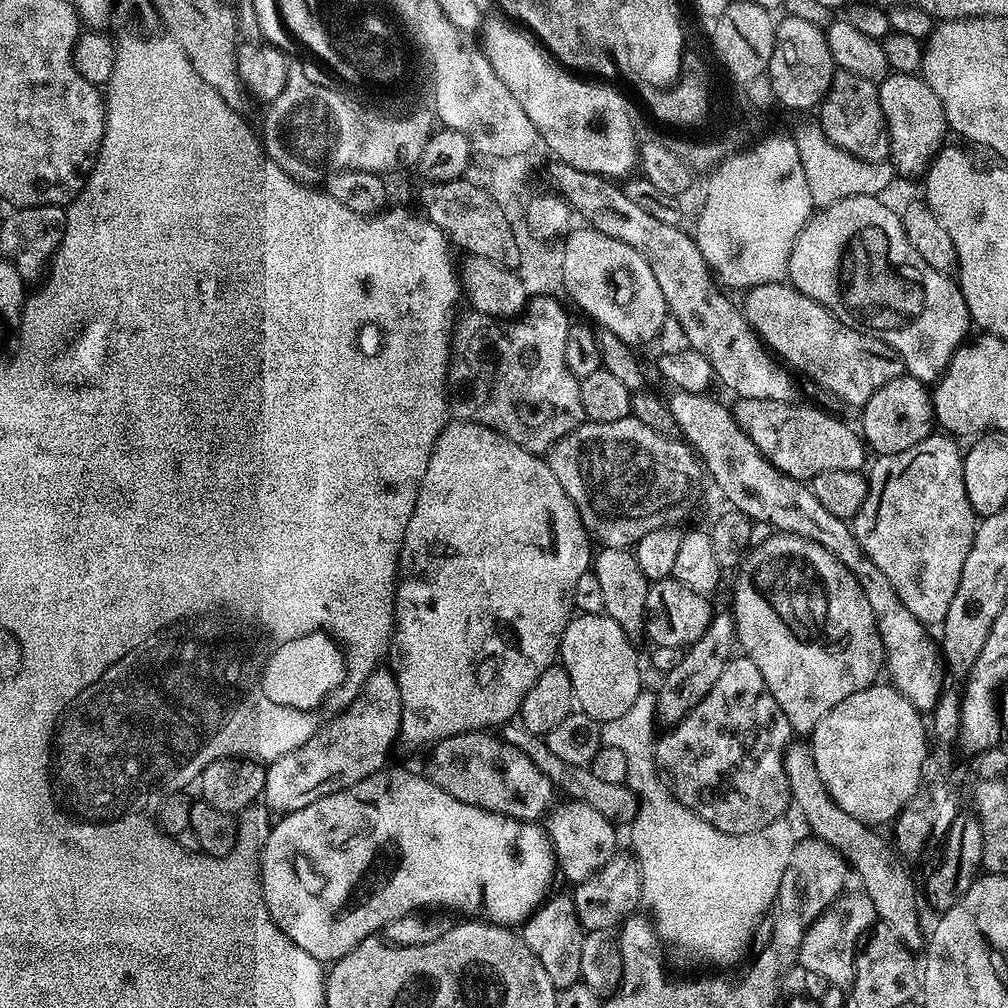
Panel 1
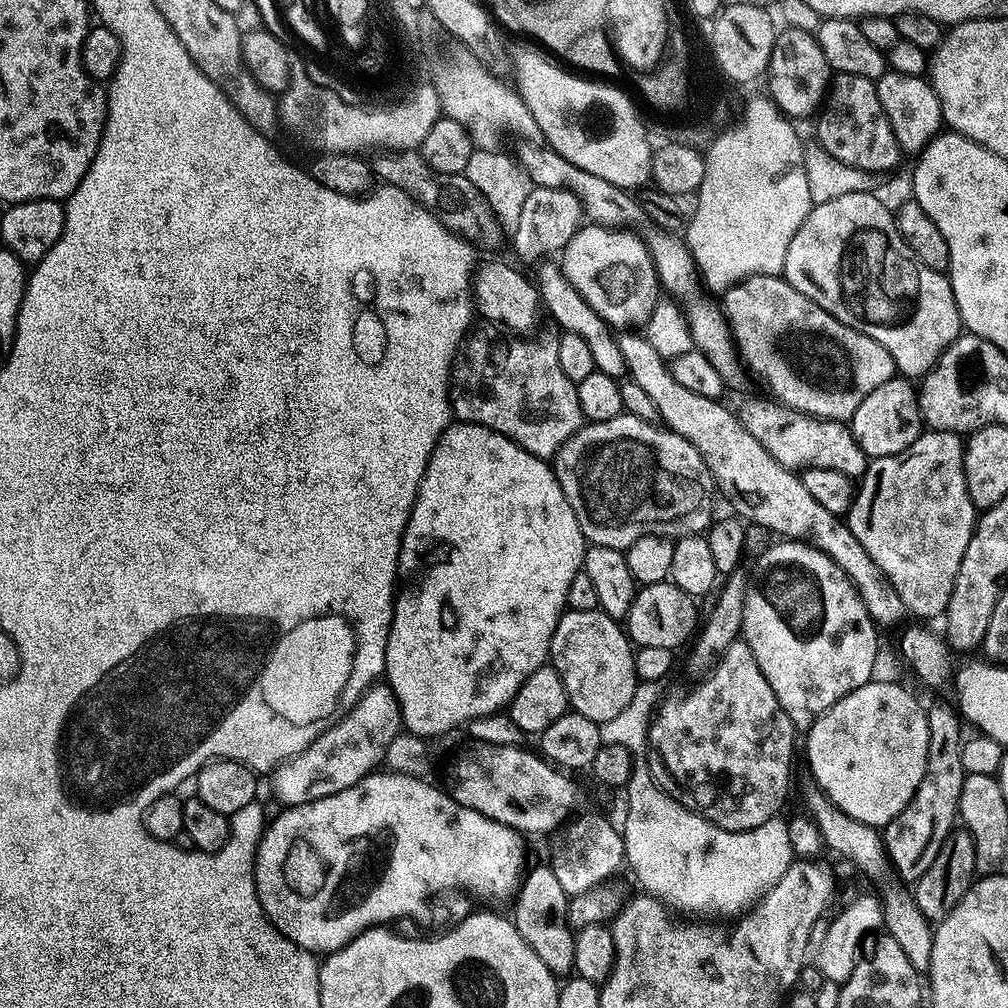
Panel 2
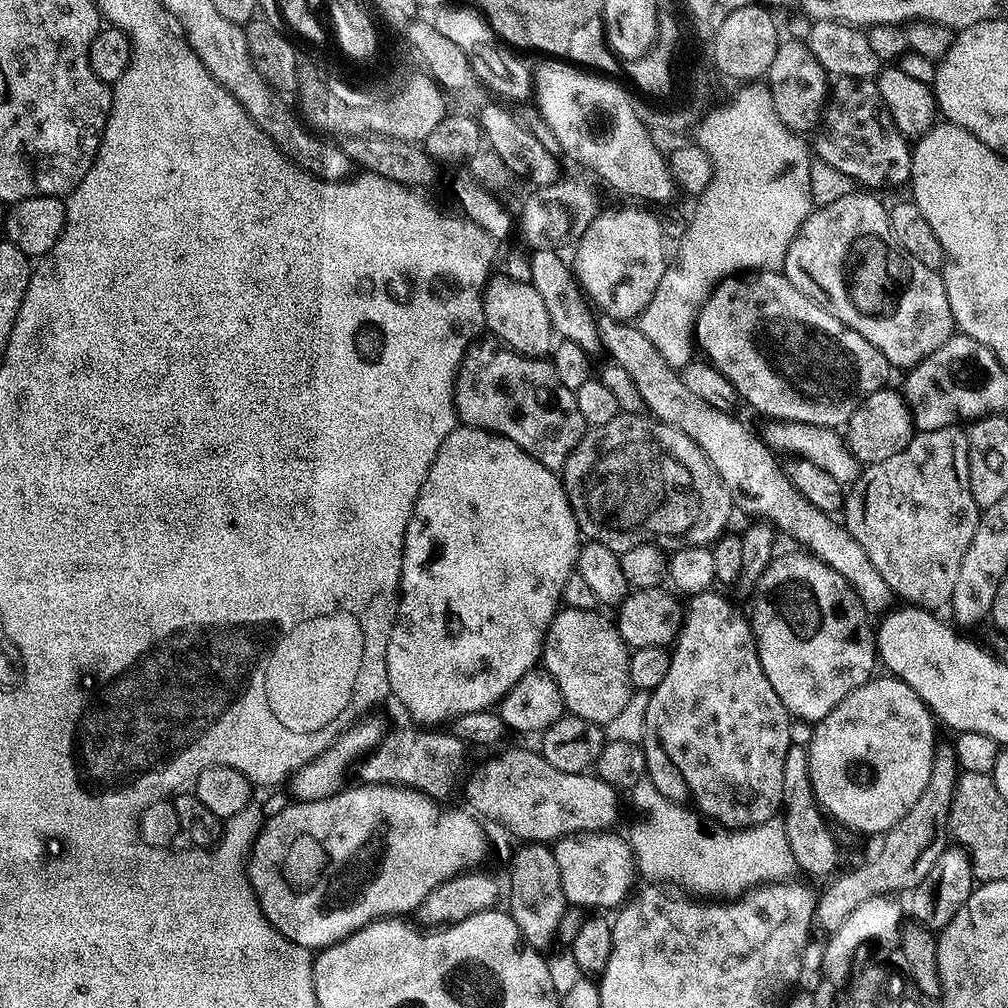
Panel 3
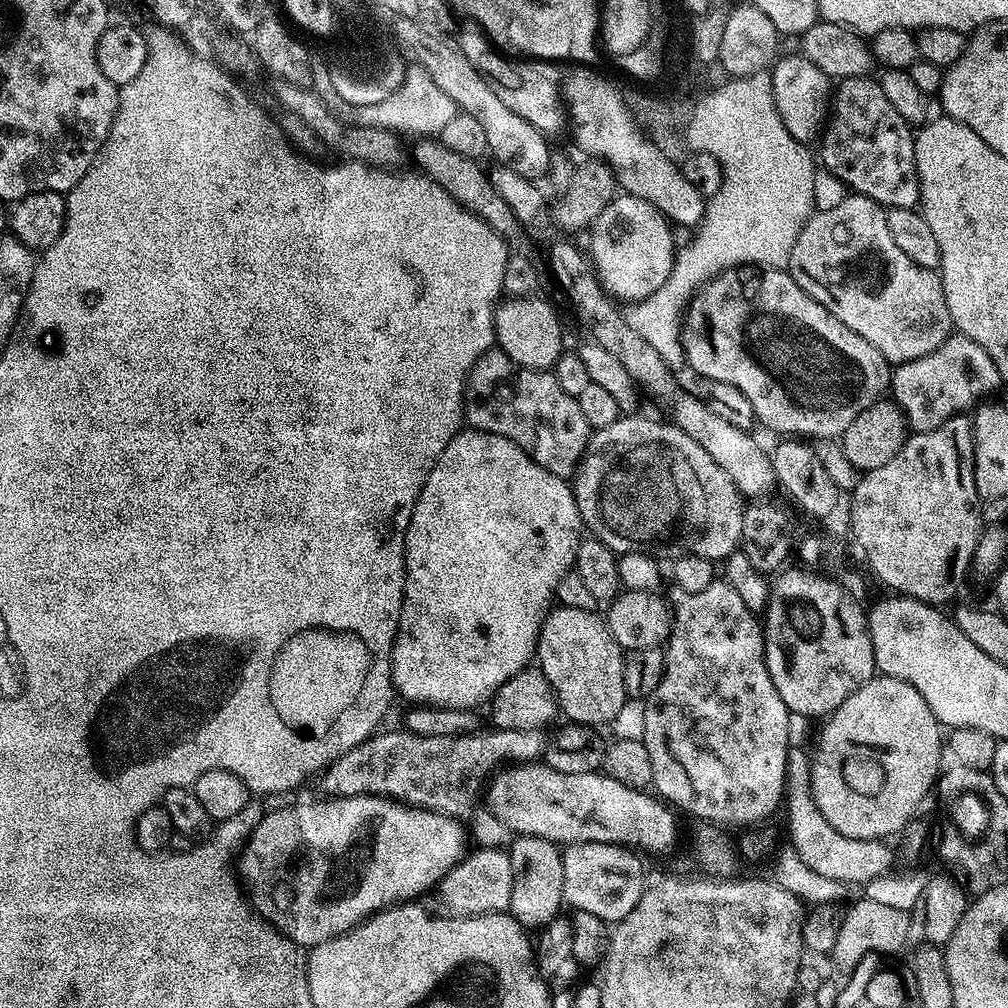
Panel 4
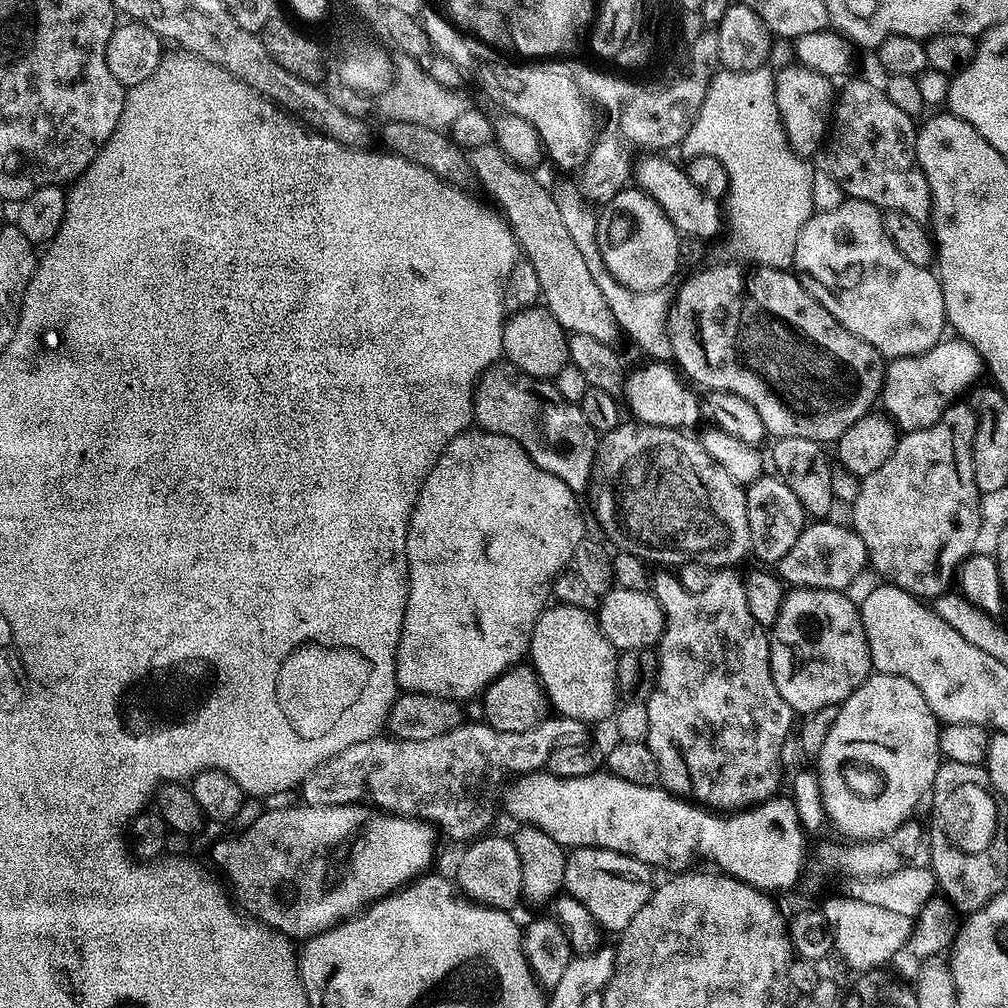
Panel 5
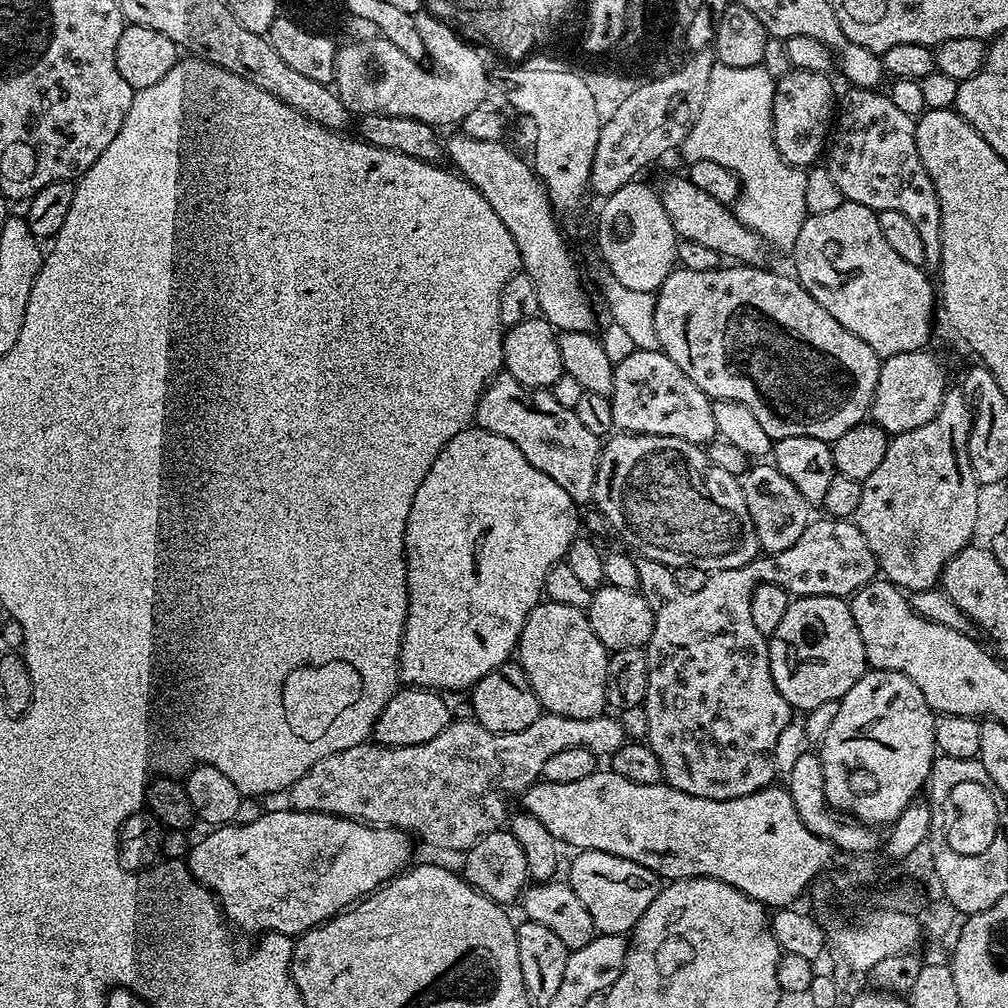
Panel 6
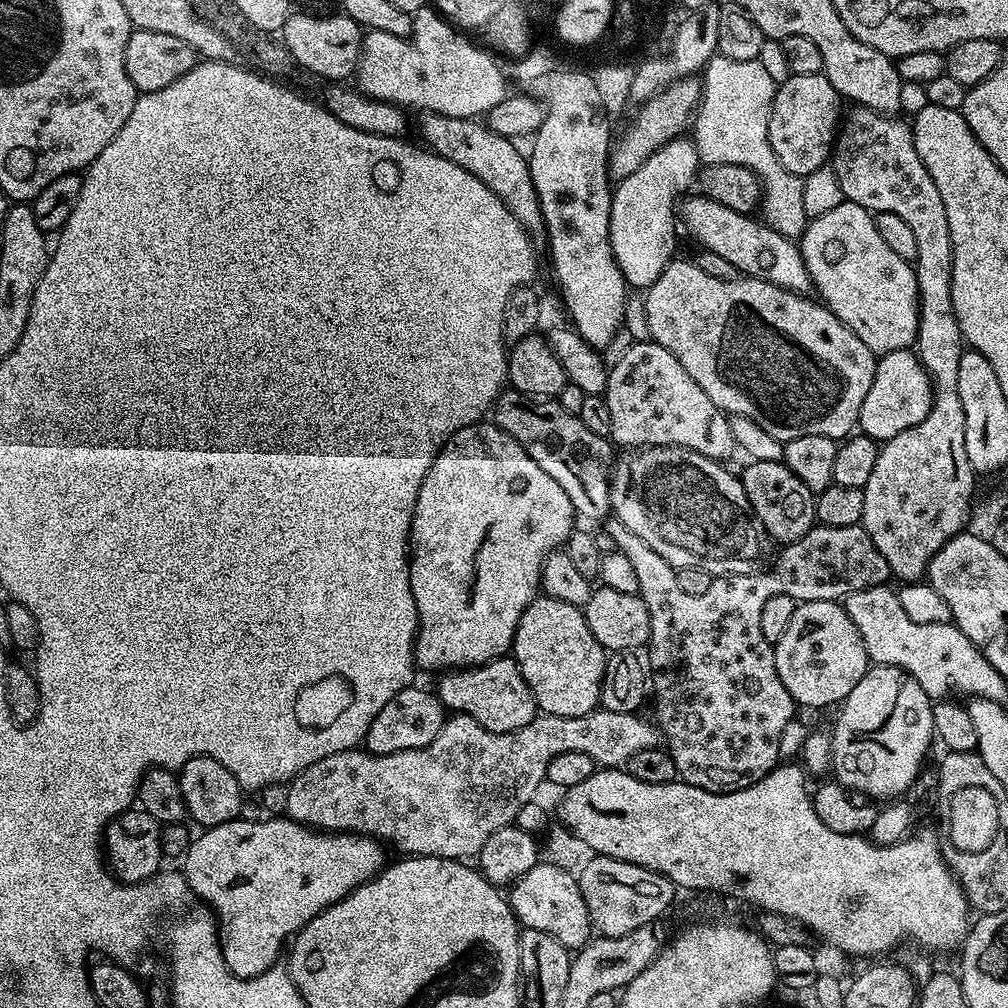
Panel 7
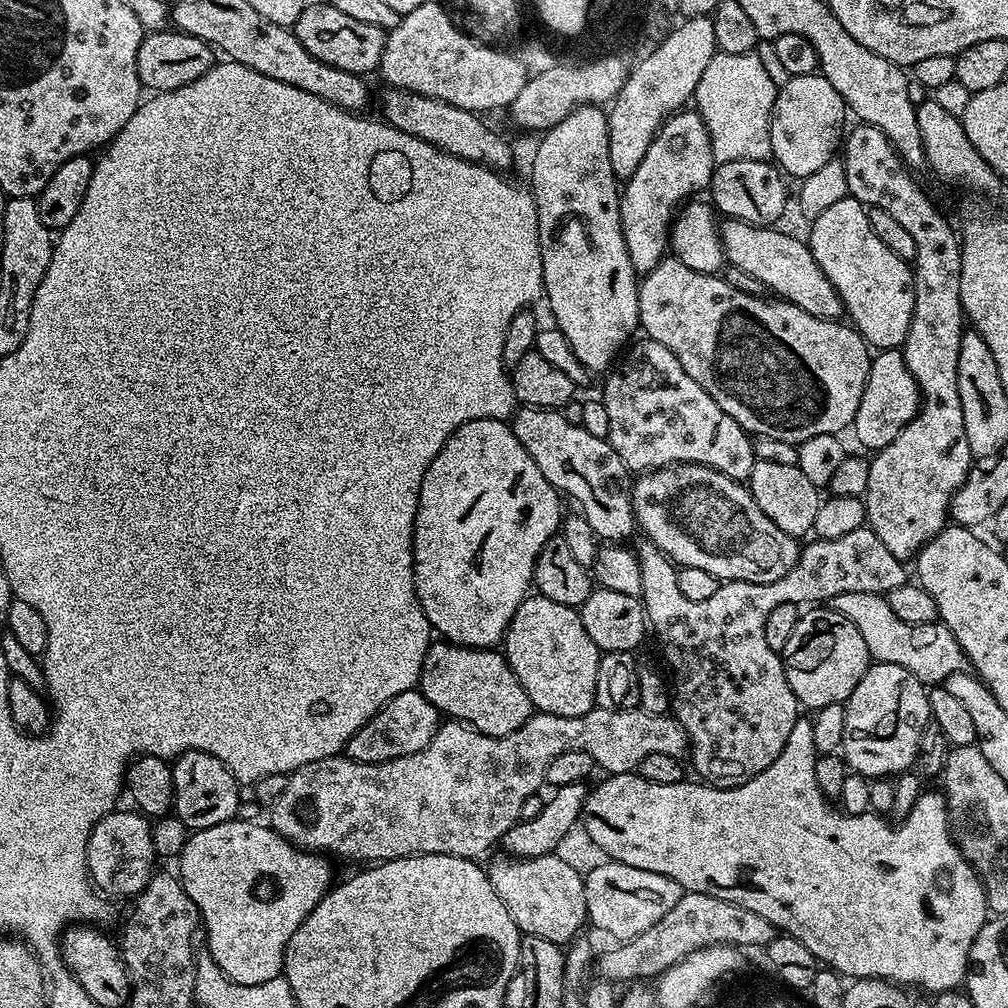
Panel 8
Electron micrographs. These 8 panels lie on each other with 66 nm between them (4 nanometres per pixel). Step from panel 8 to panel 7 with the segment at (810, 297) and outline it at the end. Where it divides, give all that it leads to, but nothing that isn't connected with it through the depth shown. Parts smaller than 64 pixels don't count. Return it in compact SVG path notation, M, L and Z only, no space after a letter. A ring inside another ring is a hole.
M703 194L695 195L689 195L689 200L679 205L678 216L683 227L685 224L689 234L700 242L701 249L708 249L726 258L741 274L754 276L757 280L768 280L791 292L804 294L812 288L812 279L806 270L799 243L793 237L784 236L755 215L730 210L730 206L722 206L722 202L714 202Z

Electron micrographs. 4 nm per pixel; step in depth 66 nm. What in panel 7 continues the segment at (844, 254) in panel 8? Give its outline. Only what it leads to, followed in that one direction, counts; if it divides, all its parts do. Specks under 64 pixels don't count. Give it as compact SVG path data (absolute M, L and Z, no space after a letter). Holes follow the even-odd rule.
M844 199L827 214L811 217L798 243L815 295L872 352L883 354L915 345L920 317L916 270L886 246L873 213Z

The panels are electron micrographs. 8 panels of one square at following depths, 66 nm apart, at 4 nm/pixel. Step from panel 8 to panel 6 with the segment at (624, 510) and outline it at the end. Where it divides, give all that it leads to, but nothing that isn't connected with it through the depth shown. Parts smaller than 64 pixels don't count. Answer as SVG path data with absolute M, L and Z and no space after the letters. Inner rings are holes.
M504 370L498 374L498 382L489 380L484 387L484 393L481 394L476 407L475 423L494 434L502 434L502 438L510 438L510 442L514 442L514 446L518 446L518 450L526 454L530 466L554 478L554 482L558 482L558 486L562 486L562 490L566 490L566 494L570 494L570 498L576 501L577 505L584 506L584 503L589 503L592 500L600 461L601 437L590 434L590 430L582 426L576 409L558 406L558 402L556 404L550 402L550 414L538 414L538 420L532 418L526 424L524 418L520 420L520 424L518 420L506 420L506 394L508 394L508 384Z

